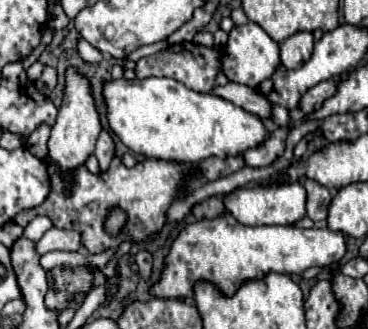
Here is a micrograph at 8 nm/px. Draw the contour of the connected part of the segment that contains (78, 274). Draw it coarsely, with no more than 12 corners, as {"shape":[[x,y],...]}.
{"shape":[[54,268],[46,306],[64,310],[76,292],[92,288],[90,268]]}

